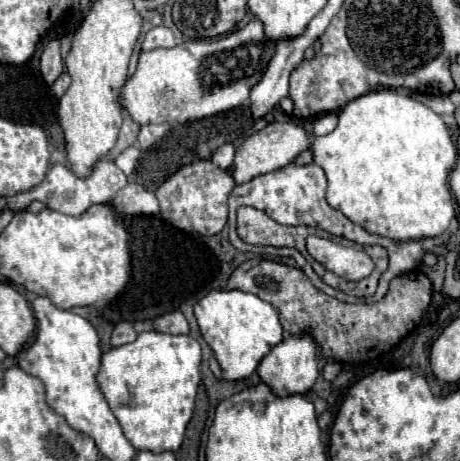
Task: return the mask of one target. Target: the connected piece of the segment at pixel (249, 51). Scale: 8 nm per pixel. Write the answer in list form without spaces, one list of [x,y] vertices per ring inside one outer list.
[[[251,20],[245,28],[221,36],[217,40],[189,40],[175,48],[157,48],[151,52],[141,52],[137,72],[129,78],[121,90],[121,106],[127,108],[137,124],[161,124],[161,122],[187,122],[215,116],[231,108],[239,108],[249,98],[249,90],[261,80],[271,56],[275,52],[273,42],[265,42],[263,26],[259,20]]]

